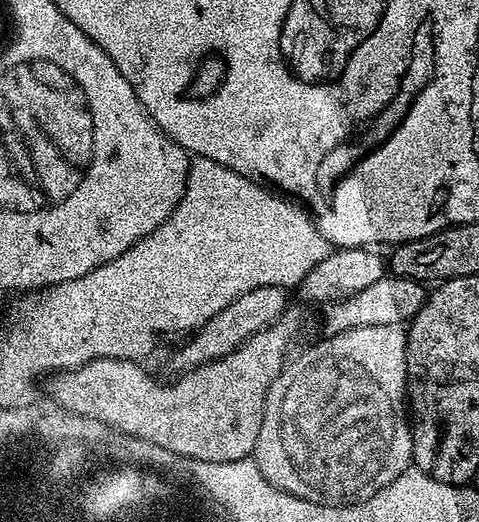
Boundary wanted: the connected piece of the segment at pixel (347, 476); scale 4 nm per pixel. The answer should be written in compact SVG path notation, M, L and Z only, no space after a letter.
M375 326L374 328L354 327L341 334L324 336L321 339L317 346L310 347L301 358L294 359L293 357L285 365L278 380L274 380L266 396L266 404L262 412L262 429L258 432L258 444L254 457L262 476L266 476L266 480L270 480L280 490L316 502L319 506L352 506L356 502L374 496L374 492L398 480L398 476L402 476L402 472L412 466L412 428L409 415L406 413L408 335L404 326Z

